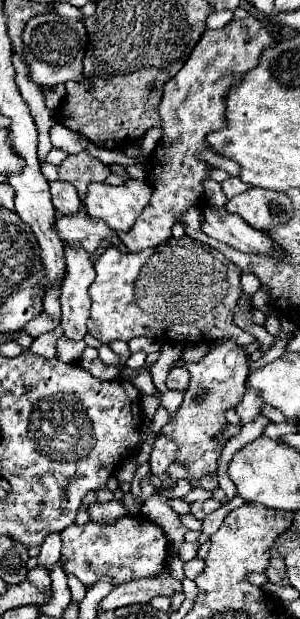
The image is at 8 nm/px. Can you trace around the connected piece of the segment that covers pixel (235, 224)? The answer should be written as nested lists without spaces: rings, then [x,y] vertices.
[[[207,208],[201,230],[239,252],[271,252],[271,248],[275,248],[273,240],[269,240],[265,232],[251,228],[241,220],[241,216],[231,214],[225,208]]]

